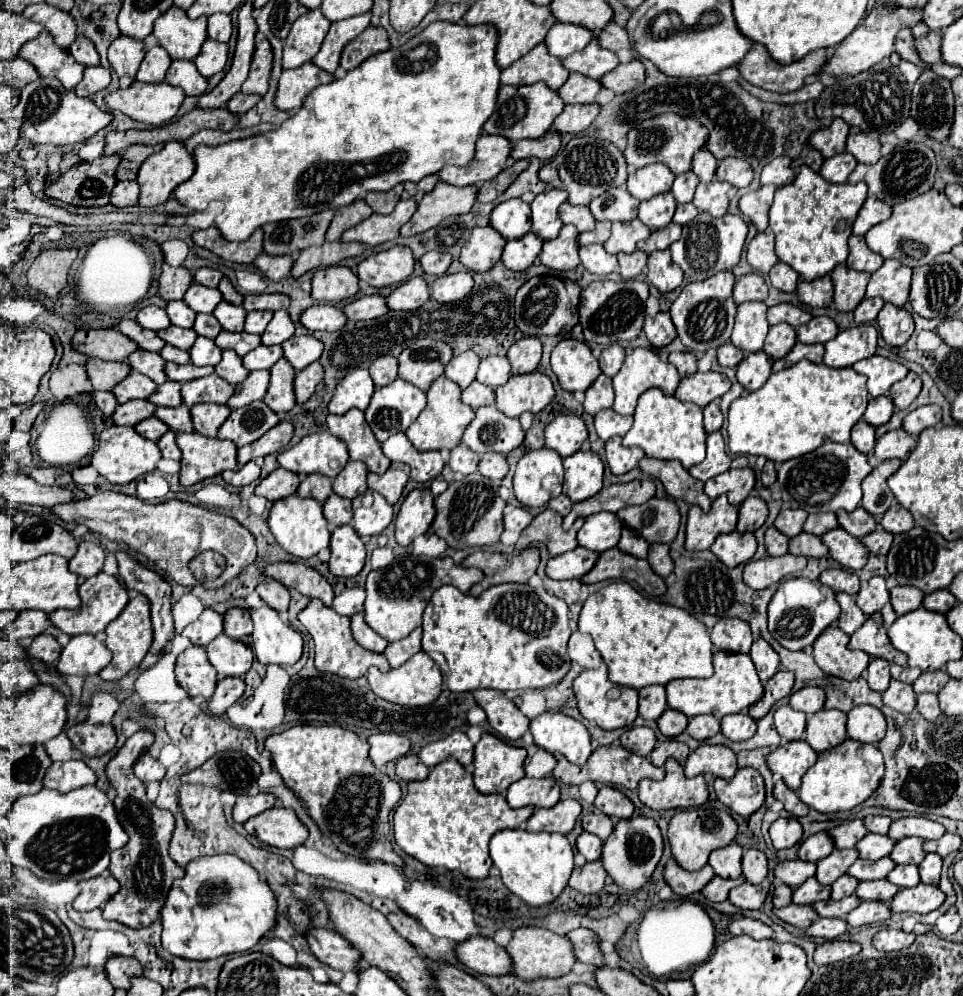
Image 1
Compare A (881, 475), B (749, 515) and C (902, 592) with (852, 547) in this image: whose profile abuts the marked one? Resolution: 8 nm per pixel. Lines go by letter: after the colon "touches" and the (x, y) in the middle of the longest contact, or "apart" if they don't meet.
A: apart
B: apart
C: apart

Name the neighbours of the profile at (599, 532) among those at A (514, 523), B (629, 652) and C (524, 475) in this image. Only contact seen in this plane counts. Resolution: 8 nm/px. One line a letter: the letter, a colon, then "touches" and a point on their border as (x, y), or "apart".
A: apart
B: apart
C: apart

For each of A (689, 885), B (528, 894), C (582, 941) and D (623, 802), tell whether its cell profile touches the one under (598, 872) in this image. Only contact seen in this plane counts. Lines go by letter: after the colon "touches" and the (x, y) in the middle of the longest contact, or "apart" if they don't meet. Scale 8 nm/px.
A: apart
B: touches (569, 877)
C: apart
D: apart

